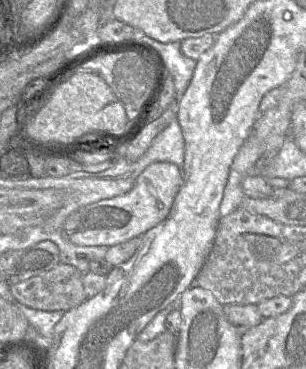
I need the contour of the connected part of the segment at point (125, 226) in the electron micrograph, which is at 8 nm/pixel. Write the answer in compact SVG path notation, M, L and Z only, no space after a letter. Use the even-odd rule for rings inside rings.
M154 162L138 176L126 194L81 207L68 216L64 232L78 246L114 246L145 232L165 220L183 184L180 168L169 162Z

